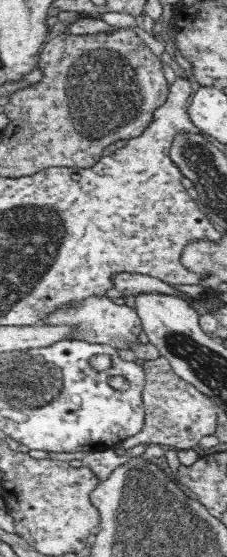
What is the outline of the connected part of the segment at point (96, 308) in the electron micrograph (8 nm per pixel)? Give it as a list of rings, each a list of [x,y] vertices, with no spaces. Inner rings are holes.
[[[107,295],[91,296],[83,300],[75,300],[71,304],[63,304],[47,314],[40,324],[51,326],[71,327],[71,339],[82,340],[96,345],[109,345],[117,350],[130,349],[133,343],[138,342],[139,333],[142,331],[139,315],[133,307],[115,304]]]

